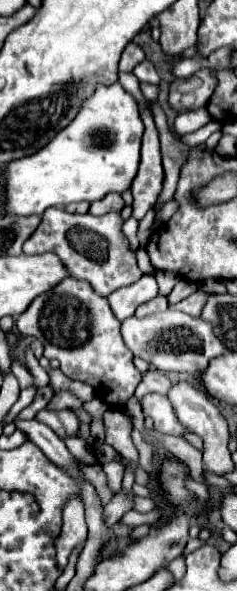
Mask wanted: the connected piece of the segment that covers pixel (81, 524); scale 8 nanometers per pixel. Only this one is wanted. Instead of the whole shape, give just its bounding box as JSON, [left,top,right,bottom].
[54,499,88,571]

